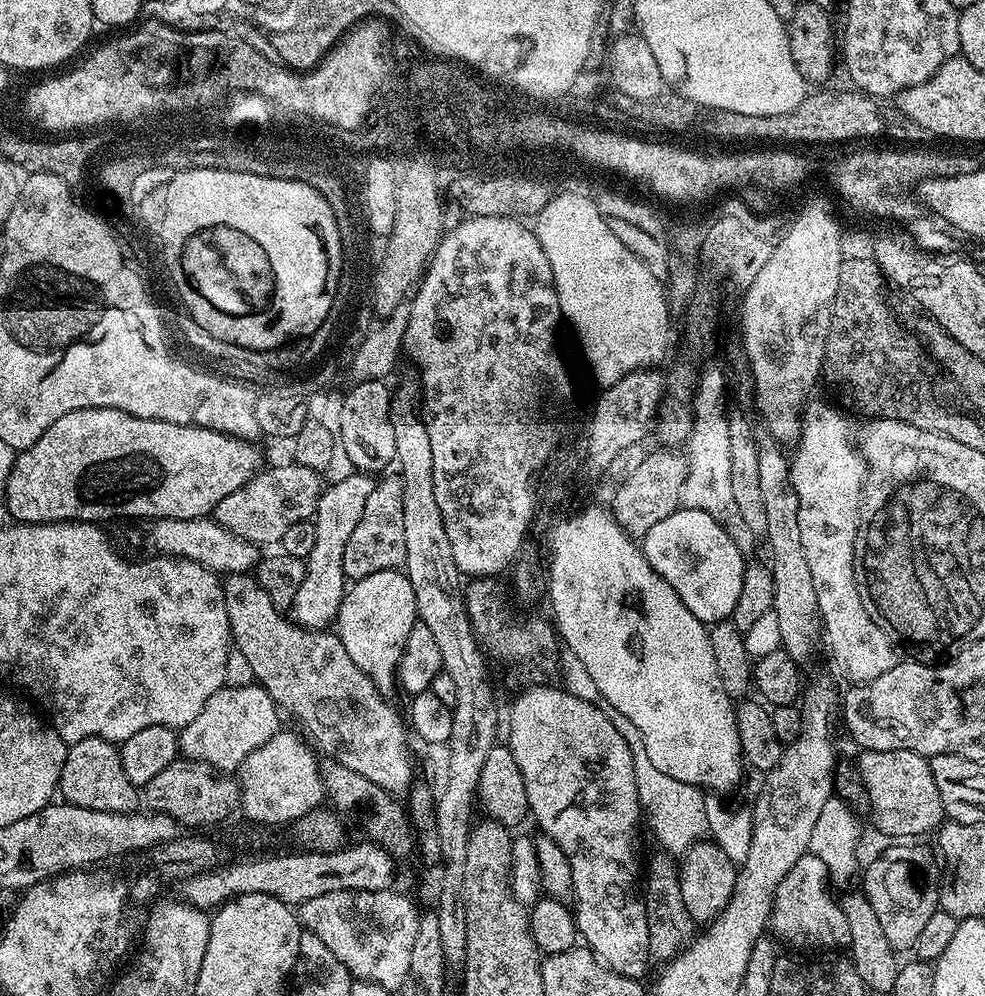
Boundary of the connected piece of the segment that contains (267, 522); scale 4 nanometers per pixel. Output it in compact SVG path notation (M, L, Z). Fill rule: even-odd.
M295 462L287 463L280 464L277 468L265 467L256 473L253 480L246 482L246 486L234 490L234 494L226 494L226 498L218 502L214 513L217 523L254 545L276 546L279 545L282 534L290 530L290 526L303 520L312 520L322 491L321 473Z

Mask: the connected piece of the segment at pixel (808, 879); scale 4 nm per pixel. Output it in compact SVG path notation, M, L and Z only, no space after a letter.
M811 852L804 855L778 886L772 906L771 929L788 945L802 950L847 947L850 926L847 925L846 914L842 913L837 897L832 896L828 888L830 877L822 860Z

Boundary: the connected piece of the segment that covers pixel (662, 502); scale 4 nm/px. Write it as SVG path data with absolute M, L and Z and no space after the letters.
M672 446L657 447L657 452L649 451L642 463L630 473L630 478L615 485L610 511L633 540L643 541L644 535L654 530L657 522L668 520L681 507L680 495L688 473L688 457L683 451Z

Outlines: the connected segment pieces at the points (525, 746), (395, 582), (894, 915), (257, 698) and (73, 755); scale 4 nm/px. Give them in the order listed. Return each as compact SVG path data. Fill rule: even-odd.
M536 684L528 688L512 704L508 712L508 740L506 747L514 754L514 762L518 762L518 770L522 770L522 778L526 782L526 798L528 799L528 810L531 819L540 823L539 831L548 836L566 854L570 862L570 874L572 875L572 895L574 897L574 915L576 918L576 930L579 939L587 948L595 954L596 959L606 968L618 973L620 976L629 976L632 980L640 980L643 972L650 965L648 954L648 923L646 922L646 910L641 893L638 891L638 876L636 880L636 819L641 819L642 809L638 796L638 786L635 780L635 758L633 756L633 745L630 740L615 728L611 715L598 705L582 701L574 695L566 692L563 687L547 688L544 684Z
M382 570L379 576L367 576L355 581L345 591L339 615L334 621L334 631L340 637L342 646L346 646L346 654L354 658L358 670L362 670L372 679L379 692L385 693L391 684L397 683L396 669L400 667L400 659L404 653L404 640L410 638L413 623L414 607L410 584L406 582L403 575L393 570Z
M880 856L872 860L862 872L864 896L874 906L874 914L878 914L878 922L882 922L882 931L886 934L886 942L897 950L915 949L918 934L924 927L930 914L938 911L938 888L935 883L927 884L920 877L920 872L912 868L908 860L899 860L896 856Z
M253 682L246 686L219 688L202 706L202 714L194 718L185 728L179 729L180 756L185 760L197 760L214 766L220 772L235 773L240 764L258 746L270 742L274 734L281 731L281 709L265 688Z
M97 736L82 738L82 742L69 747L58 792L67 803L82 806L86 810L134 812L142 804L137 785L132 784L130 778L126 778L126 770L122 770L119 747L113 741Z

